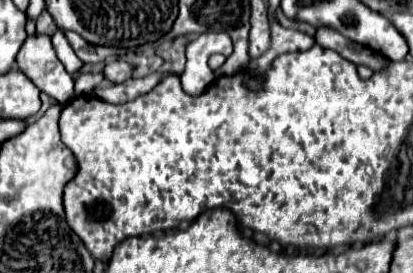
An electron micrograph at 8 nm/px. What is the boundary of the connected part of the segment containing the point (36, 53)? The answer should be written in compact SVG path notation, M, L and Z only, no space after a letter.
M35 33L27 37L17 53L17 67L59 103L65 105L73 99L73 79L57 59L49 35Z

